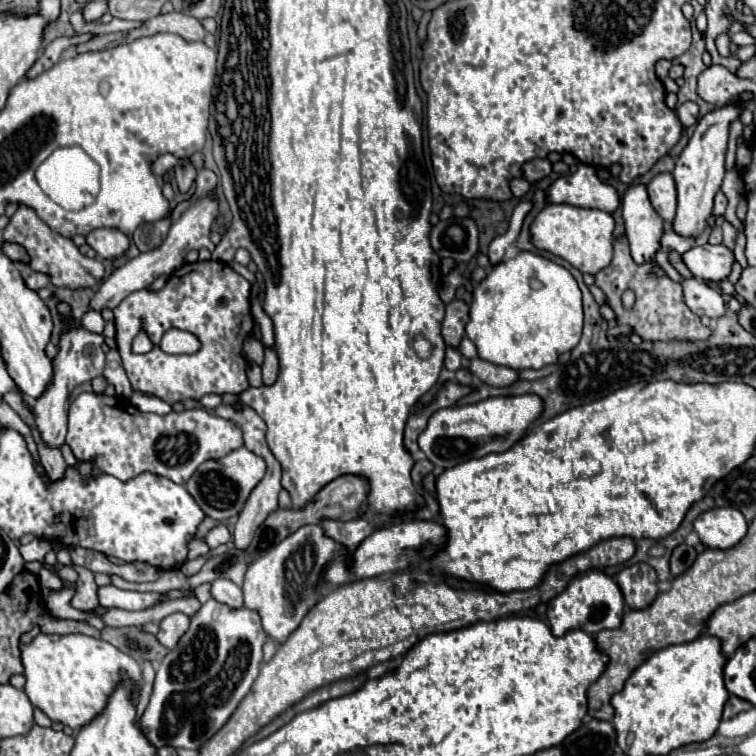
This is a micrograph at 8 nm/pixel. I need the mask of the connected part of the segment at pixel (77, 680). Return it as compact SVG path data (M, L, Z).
M38 633L30 643L20 643L20 657L26 677L24 693L30 703L46 713L54 723L72 729L84 727L106 707L108 695L120 681L120 671L126 671L136 683L142 681L140 665L132 655L88 635Z

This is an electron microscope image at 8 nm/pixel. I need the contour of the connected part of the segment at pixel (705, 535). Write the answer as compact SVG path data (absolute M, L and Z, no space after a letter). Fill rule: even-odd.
M718 507L700 515L694 531L706 547L730 549L746 535L746 519L734 507Z

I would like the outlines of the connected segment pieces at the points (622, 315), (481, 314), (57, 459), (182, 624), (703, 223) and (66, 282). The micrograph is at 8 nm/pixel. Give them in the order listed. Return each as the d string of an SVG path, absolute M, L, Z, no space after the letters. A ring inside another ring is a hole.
M626 239L614 241L614 259L612 263L602 269L596 275L596 285L606 293L610 307L614 309L620 325L630 325L634 333L638 333L642 339L648 341L670 341L670 339L684 339L684 341L696 341L706 339L710 335L710 327L704 327L700 323L700 317L694 315L688 305L684 303L682 285L670 281L668 277L658 277L650 273L652 263L636 265L630 257L630 249ZM626 285L632 285L630 289L636 293L636 303L628 311L622 307L622 293L628 289Z
M522 251L516 259L496 263L476 285L466 337L488 363L516 371L542 369L576 347L582 319L582 291L572 273L542 255Z
M32 427L32 433L34 433L34 439L36 439L36 443L38 443L38 451L42 453L42 455L40 455L40 461L42 461L44 469L46 469L48 477L50 477L52 481L64 479L64 473L66 473L66 467L68 467L68 465L66 465L62 453L60 453L60 449L48 449L48 447L44 447L42 441L40 441L40 437L38 437L38 431L36 431L34 427Z
M172 613L168 615L166 619L160 621L160 631L158 631L158 641L172 649L176 647L176 643L180 641L180 635L184 635L184 631L188 631L188 623L190 623L190 617L186 617L184 613Z
M744 93L740 105L724 105L724 107L718 107L716 111L704 115L698 121L696 131L690 137L688 145L676 159L676 167L672 171L676 189L678 189L678 211L676 211L674 223L672 223L674 233L696 239L708 227L708 219L712 217L714 195L718 193L718 189L722 185L722 177L724 177L724 153L726 153L726 143L728 143L728 125L730 125L730 121L738 119L742 107L746 107L750 103L750 99L752 97L748 93Z
M18 205L18 211L10 217L8 227L2 233L4 243L20 243L28 251L28 263L24 263L32 271L42 271L50 275L50 281L54 287L94 287L104 279L104 267L100 259L90 259L78 251L78 247L72 243L72 239L62 237L60 233L52 231L38 215L26 205Z

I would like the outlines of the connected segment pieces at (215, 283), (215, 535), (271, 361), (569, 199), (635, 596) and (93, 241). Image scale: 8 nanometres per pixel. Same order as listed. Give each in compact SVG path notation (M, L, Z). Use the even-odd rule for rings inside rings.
M196 261L196 263L184 263L180 269L176 269L170 275L164 289L160 289L160 291L142 289L142 291L130 293L114 309L114 317L116 317L114 323L116 323L118 351L122 357L124 371L132 383L132 389L138 393L154 395L170 405L176 401L182 401L182 399L200 399L208 393L240 395L242 391L246 391L250 387L250 383L248 383L250 363L242 351L242 345L244 345L244 339L250 337L254 331L254 319L250 313L250 289L252 289L252 285L240 273L236 273L232 267L228 267L226 263L222 263L222 261ZM170 329L182 329L182 331L196 335L198 341L202 343L202 347L190 355L168 355L168 353L160 351L160 347L158 347L160 339ZM140 331L146 331L150 341L154 343L154 349L146 355L132 353L132 339Z
M218 525L218 527L214 527L214 529L206 535L206 543L208 543L210 549L216 549L218 545L224 545L224 543L228 543L228 541L230 541L230 533L228 533L226 525Z
M266 349L266 359L262 365L262 377L264 377L264 385L272 385L276 383L280 373L280 365L278 365L278 357L274 349Z
M580 165L576 173L556 179L548 189L548 201L600 209L606 213L614 213L620 205L618 191L598 179L594 167L590 165Z
M646 563L628 565L618 573L618 585L630 609L644 609L656 599L656 581L656 571L652 571Z
M92 229L86 235L86 243L104 259L120 257L128 249L128 237L118 229Z

